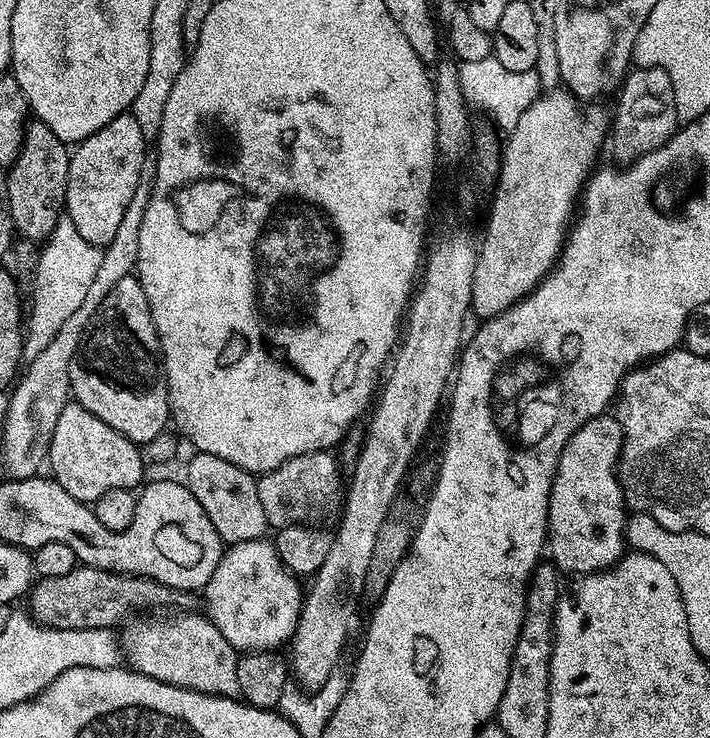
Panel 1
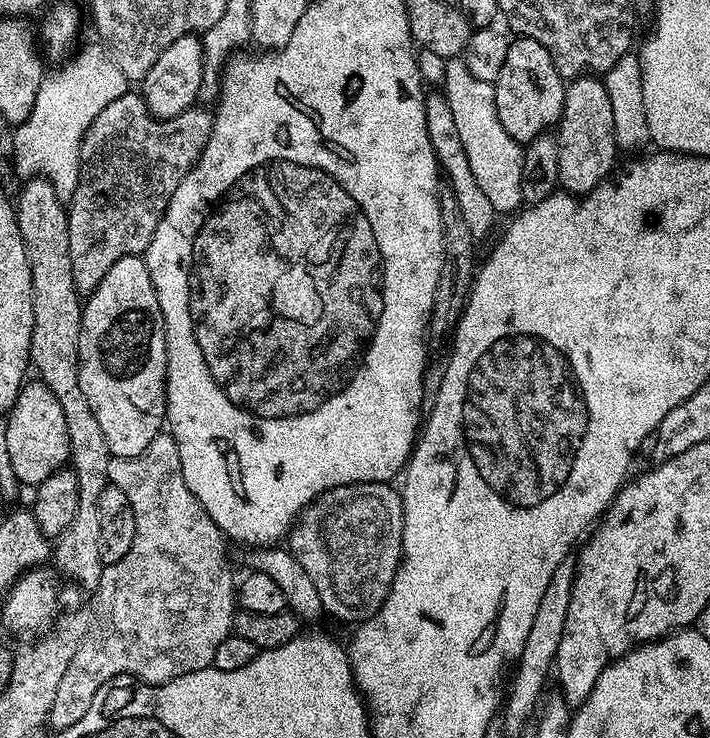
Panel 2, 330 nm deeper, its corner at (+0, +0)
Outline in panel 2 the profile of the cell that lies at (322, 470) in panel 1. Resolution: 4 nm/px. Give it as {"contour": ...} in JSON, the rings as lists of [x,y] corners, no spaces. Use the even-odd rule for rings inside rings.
{"contour":[[[391,483],[347,484],[326,490],[313,500],[296,518],[286,544],[296,561],[310,574],[316,587],[315,595],[332,616],[359,625],[377,612],[386,602],[402,559],[402,530],[404,529],[404,502]]]}

